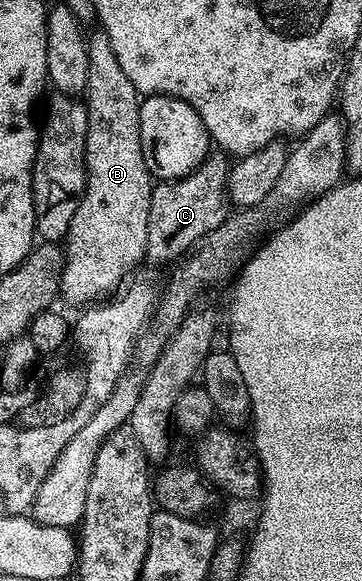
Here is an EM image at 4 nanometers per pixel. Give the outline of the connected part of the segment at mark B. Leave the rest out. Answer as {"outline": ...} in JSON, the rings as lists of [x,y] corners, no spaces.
{"outline":[[[103,31],[87,38],[90,75],[86,90],[86,108],[88,110],[88,134],[86,135],[86,167],[88,184],[79,198],[74,215],[66,222],[68,238],[62,244],[65,256],[64,267],[60,270],[61,298],[65,297],[72,305],[87,307],[99,303],[109,295],[115,294],[125,284],[128,272],[139,261],[145,260],[147,251],[147,220],[149,218],[150,199],[154,188],[154,178],[148,172],[146,159],[142,155],[140,138],[141,94],[136,92],[134,83],[126,79],[126,71],[118,63],[118,55],[110,45],[110,39]]]}

